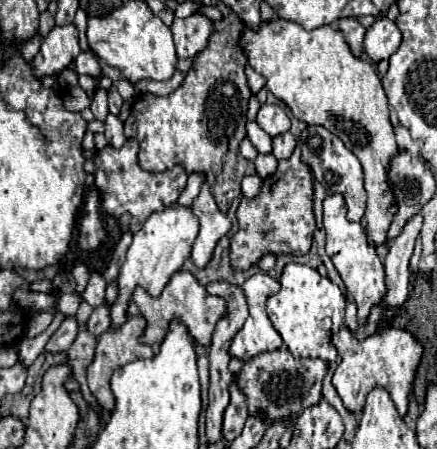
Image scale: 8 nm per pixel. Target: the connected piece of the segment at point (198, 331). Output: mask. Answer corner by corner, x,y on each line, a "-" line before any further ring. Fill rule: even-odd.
177,271
171,277
171,281
167,283
161,297
157,297
157,299
149,297
141,287
137,287
135,293
133,293
133,301
137,303
141,315
147,319
147,329
145,329
145,335
141,337
143,343
147,343
147,345
159,345
163,341
163,337
167,335
169,323
173,319
179,319
179,321
183,321
183,325
187,327
187,331
191,333
191,339
195,343
199,343
203,347
209,347
215,323
219,321
219,317
223,317
223,313
227,313
225,299
209,295
205,291
205,287
201,287
199,281
189,271

